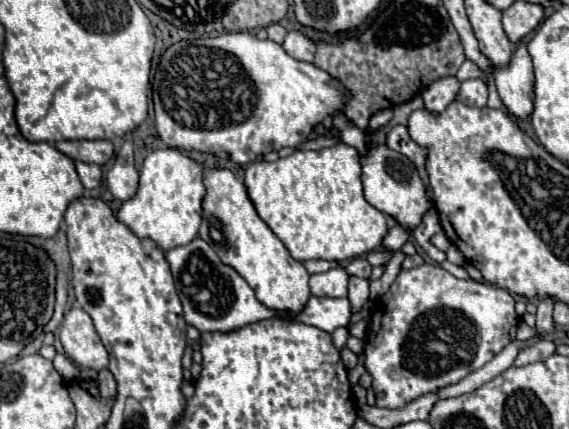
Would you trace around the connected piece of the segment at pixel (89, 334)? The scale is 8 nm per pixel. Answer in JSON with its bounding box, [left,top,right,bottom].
[60,308,108,370]

